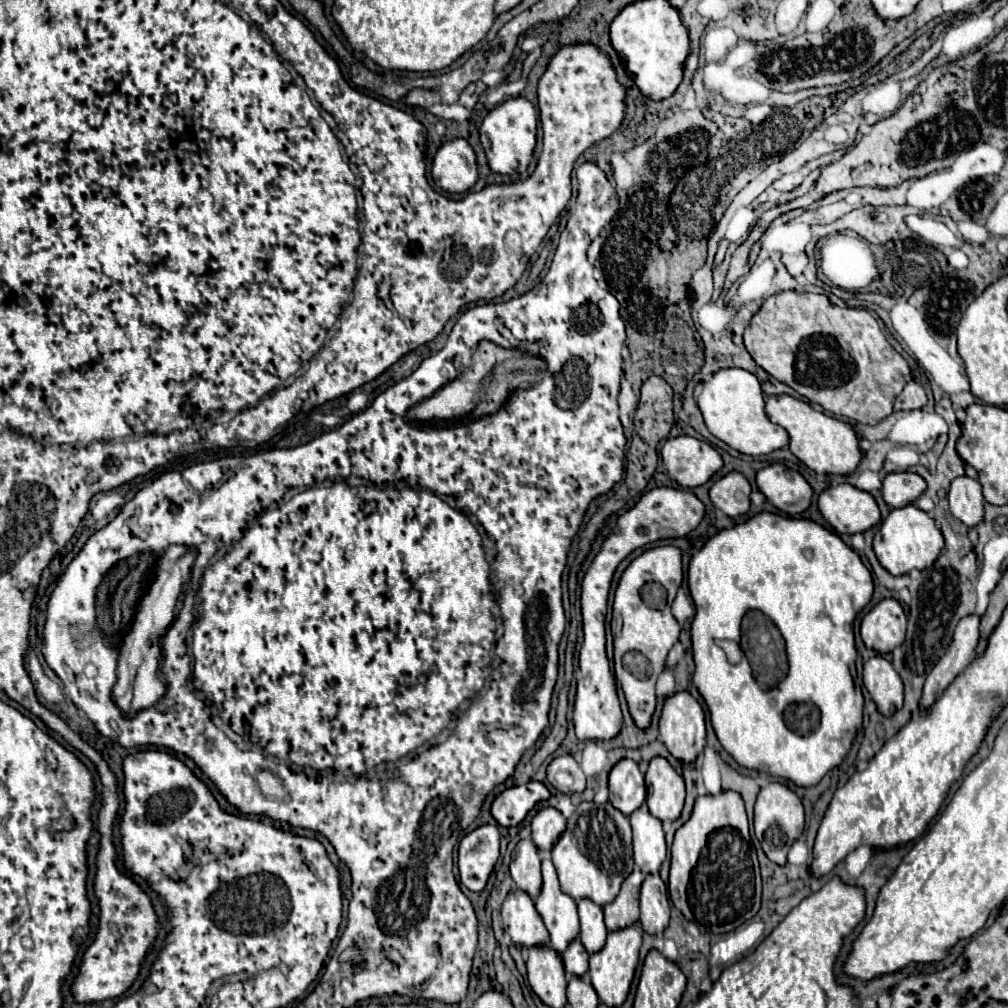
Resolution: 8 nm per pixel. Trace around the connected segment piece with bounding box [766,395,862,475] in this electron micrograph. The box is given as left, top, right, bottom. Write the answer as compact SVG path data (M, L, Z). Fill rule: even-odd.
M772 395L766 397L766 415L772 423L784 427L790 435L790 451L812 471L816 473L834 473L834 475L848 475L856 469L858 461L862 459L862 451L858 447L858 435L854 429L838 421L822 411L810 407L810 403L802 399L794 399L790 395Z

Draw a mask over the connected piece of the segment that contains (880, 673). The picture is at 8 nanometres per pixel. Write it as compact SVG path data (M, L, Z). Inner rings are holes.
M876 655L864 663L864 687L868 689L878 711L886 717L902 707L902 679L892 663Z

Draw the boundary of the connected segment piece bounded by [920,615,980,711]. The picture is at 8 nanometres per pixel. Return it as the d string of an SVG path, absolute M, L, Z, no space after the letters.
M968 615L958 623L952 645L948 647L948 651L940 657L940 661L934 665L934 669L926 677L922 699L920 699L920 709L928 711L928 707L932 707L932 703L936 703L940 695L944 695L952 679L956 679L956 675L960 675L960 671L964 671L964 667L968 667L968 663L974 659L974 649L980 637L978 623L980 623L980 617L976 615Z

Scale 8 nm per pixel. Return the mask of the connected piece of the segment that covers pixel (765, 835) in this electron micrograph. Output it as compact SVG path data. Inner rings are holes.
M772 781L766 787L762 787L754 805L754 833L762 843L762 849L768 855L768 859L778 865L784 865L790 845L802 835L802 831L804 831L804 807L800 797L790 787L778 781Z

